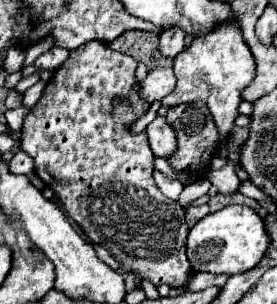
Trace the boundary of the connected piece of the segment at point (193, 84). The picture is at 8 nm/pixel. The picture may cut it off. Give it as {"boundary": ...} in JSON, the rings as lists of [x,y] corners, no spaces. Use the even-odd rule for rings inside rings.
{"boundary":[[[225,25],[225,29],[217,29],[217,33],[209,33],[209,37],[191,41],[191,45],[175,57],[175,77],[177,87],[171,95],[161,99],[161,105],[173,107],[203,101],[221,129],[221,137],[229,137],[235,119],[239,117],[239,103],[243,101],[241,93],[255,77],[255,59],[241,35],[241,29],[237,25]]]}

